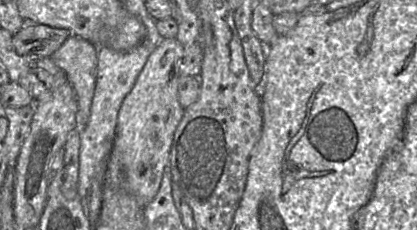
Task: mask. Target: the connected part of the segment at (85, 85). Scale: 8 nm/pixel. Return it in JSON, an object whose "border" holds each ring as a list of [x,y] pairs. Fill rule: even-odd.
{"border":[[[75,35],[52,54],[55,64],[66,73],[77,100],[76,131],[82,134],[89,120],[96,86],[99,47]]]}

